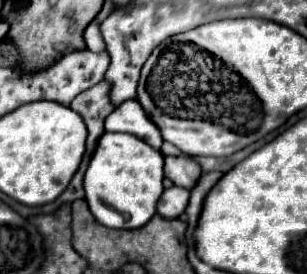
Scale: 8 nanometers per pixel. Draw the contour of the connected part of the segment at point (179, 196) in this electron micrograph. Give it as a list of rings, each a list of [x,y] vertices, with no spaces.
[[[173,186],[173,188],[163,192],[163,196],[161,196],[159,204],[157,204],[157,214],[163,220],[175,220],[185,212],[187,202],[189,202],[189,192],[185,188]]]

